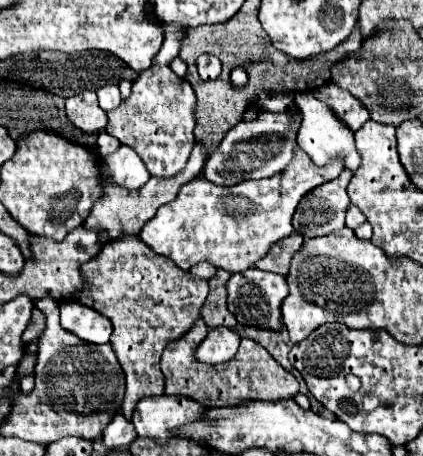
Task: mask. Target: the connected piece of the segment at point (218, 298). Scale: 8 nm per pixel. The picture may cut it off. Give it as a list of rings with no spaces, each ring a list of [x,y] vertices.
[[[218,269],[216,277],[210,279],[210,295],[208,295],[208,303],[204,303],[204,311],[202,311],[202,319],[208,325],[208,329],[216,329],[216,327],[228,327],[234,329],[236,327],[236,319],[234,315],[226,309],[226,281],[230,279],[230,273],[224,269]]]

